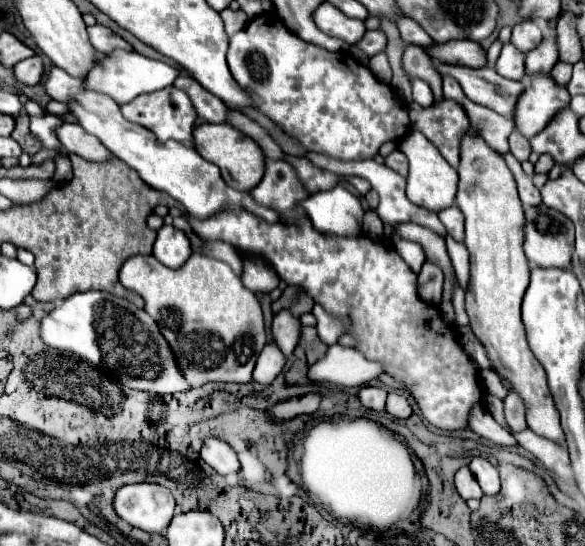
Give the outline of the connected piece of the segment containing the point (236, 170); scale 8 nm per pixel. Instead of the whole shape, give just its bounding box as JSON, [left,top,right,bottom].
[193,123,263,191]

